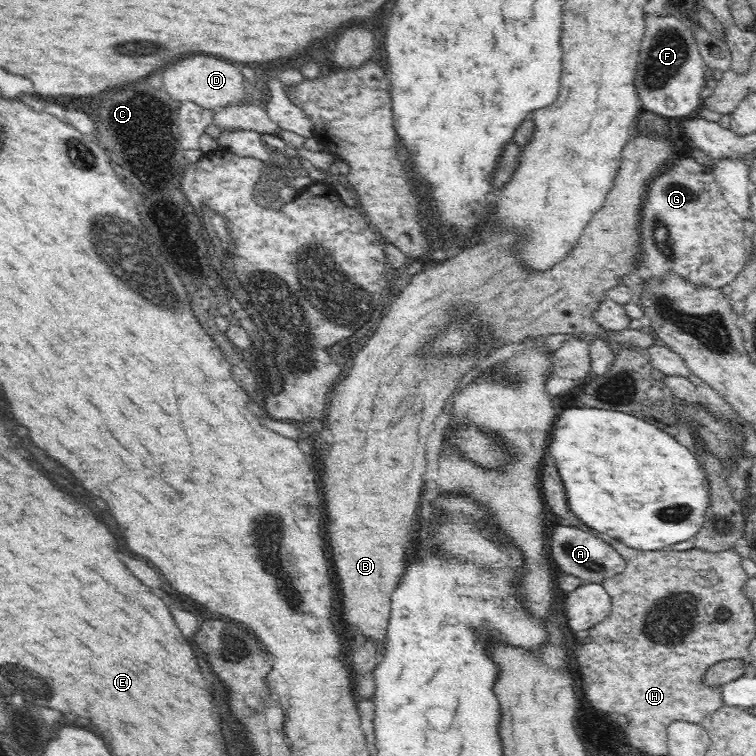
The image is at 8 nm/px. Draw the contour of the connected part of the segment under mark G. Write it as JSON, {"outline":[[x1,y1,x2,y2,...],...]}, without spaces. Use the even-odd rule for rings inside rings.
{"outline":[[692,157,674,161,648,184,648,200,641,212,642,248,648,256,650,272,656,276,676,272,685,282,699,286,730,284,748,260,742,219,720,192,710,165,700,165],[656,220,666,224,664,242,656,238]]}

